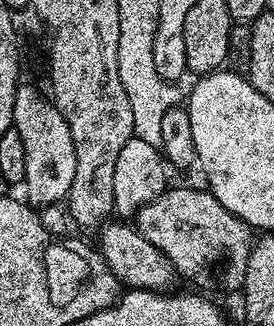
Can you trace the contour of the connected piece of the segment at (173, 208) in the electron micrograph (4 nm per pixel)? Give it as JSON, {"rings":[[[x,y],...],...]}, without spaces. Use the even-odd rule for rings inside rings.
{"rings":[[[177,186],[166,189],[154,202],[150,202],[135,216],[137,233],[151,240],[167,260],[171,260],[174,271],[185,278],[197,278],[212,262],[221,262],[225,271],[221,278],[229,290],[240,291],[245,284],[248,257],[255,241],[254,231],[243,220],[239,220],[208,189],[196,190],[193,186]]]}

